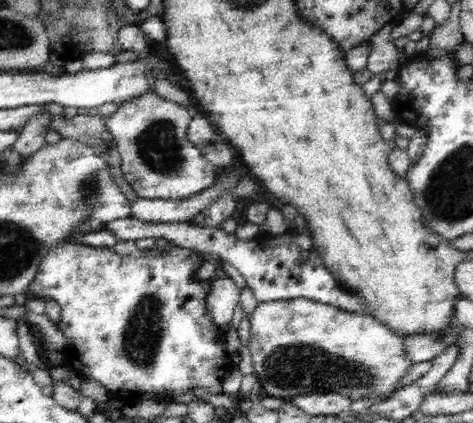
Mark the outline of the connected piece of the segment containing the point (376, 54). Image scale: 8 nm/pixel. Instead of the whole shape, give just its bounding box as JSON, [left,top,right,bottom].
[365,23,399,74]

